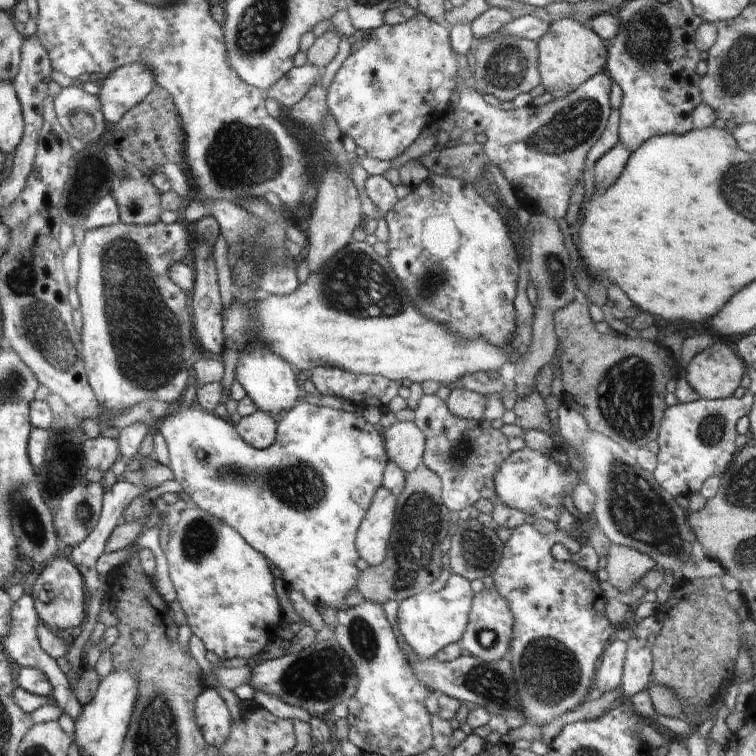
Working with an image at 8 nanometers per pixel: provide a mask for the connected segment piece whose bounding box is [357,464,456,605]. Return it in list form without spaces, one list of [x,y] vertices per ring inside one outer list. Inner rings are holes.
[[[423,464],[415,473],[405,474],[406,484],[398,498],[395,524],[387,558],[382,565],[370,565],[357,584],[361,598],[381,605],[389,600],[400,602],[417,594],[430,593],[430,584],[447,567],[448,540],[455,524],[455,514],[442,502],[442,482]]]

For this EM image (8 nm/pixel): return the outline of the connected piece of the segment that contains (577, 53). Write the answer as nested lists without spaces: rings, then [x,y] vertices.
[[[563,18],[553,21],[548,32],[540,38],[540,70],[542,71],[542,81],[545,92],[551,94],[554,99],[564,98],[571,92],[582,86],[584,82],[596,76],[596,72],[604,66],[606,62],[606,48],[602,44],[602,40],[598,38],[592,27],[586,28],[585,23],[578,22],[573,18]]]

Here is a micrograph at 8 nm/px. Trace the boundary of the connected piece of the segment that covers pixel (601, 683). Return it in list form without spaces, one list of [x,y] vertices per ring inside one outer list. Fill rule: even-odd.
[[[613,640],[604,653],[603,662],[597,667],[596,690],[608,692],[621,684],[624,660],[626,660],[626,641]]]

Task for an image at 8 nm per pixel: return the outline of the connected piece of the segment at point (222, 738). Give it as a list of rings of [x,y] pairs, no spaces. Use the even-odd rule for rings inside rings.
[[[209,688],[196,702],[195,718],[207,745],[220,748],[231,736],[230,711],[217,688]]]

